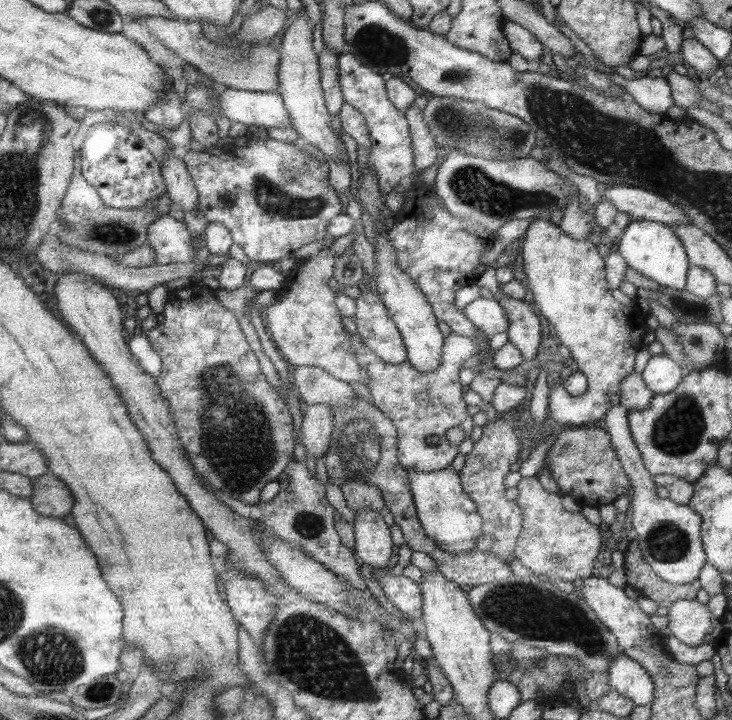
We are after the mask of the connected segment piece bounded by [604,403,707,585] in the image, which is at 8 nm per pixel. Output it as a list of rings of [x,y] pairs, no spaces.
[[[614,404],[605,413],[604,419],[605,432],[608,433],[612,447],[632,484],[631,526],[636,532],[637,547],[643,561],[661,580],[674,585],[691,583],[698,578],[707,560],[700,537],[702,518],[687,505],[676,504],[669,498],[658,498],[655,493],[656,485],[653,484],[648,469],[644,467],[643,457],[632,439],[627,412],[628,409],[623,405]]]

